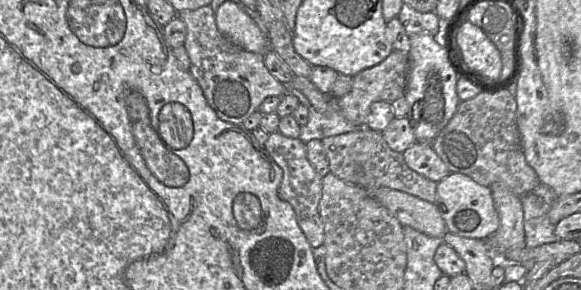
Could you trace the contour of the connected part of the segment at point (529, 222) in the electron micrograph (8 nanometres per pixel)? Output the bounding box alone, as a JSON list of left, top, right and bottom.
[520,184,559,248]

